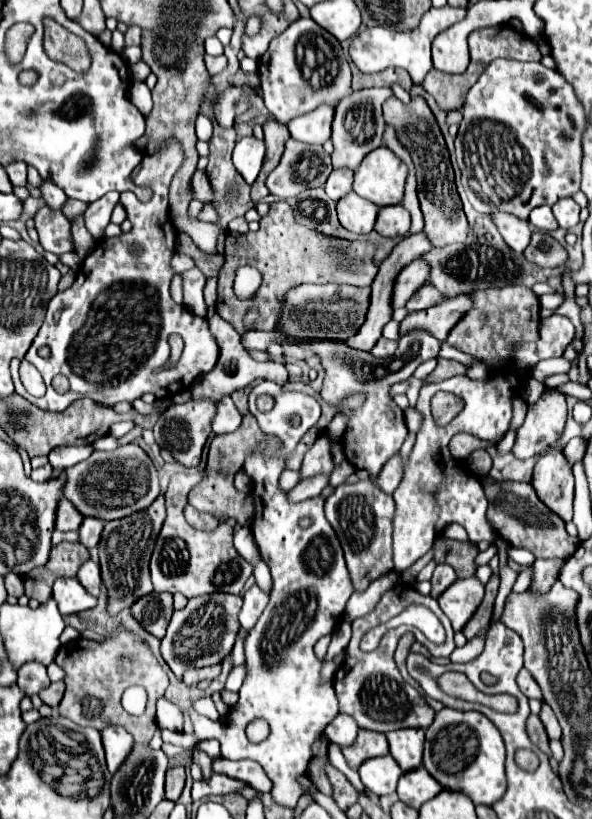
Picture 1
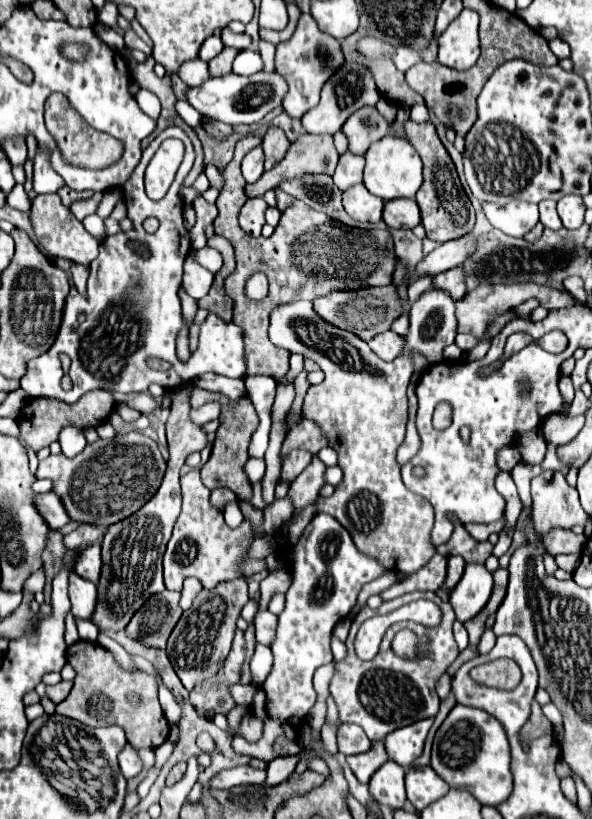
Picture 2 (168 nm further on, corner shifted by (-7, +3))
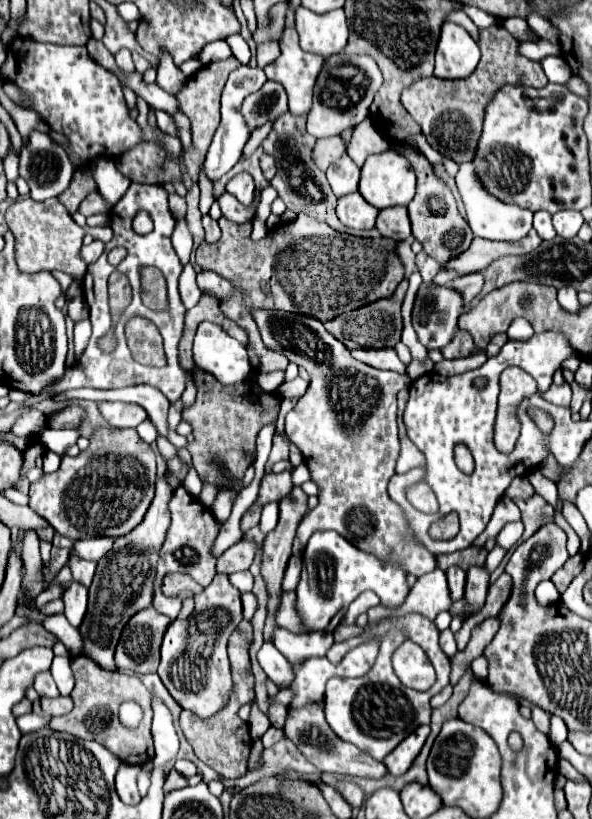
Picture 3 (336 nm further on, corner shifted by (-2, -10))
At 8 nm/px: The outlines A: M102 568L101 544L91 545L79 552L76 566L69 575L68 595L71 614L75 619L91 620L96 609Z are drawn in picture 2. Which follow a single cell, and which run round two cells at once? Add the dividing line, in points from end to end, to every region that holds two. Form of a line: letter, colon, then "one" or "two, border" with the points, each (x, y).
A: two, border (72, 571), (93, 582), (96, 586)

